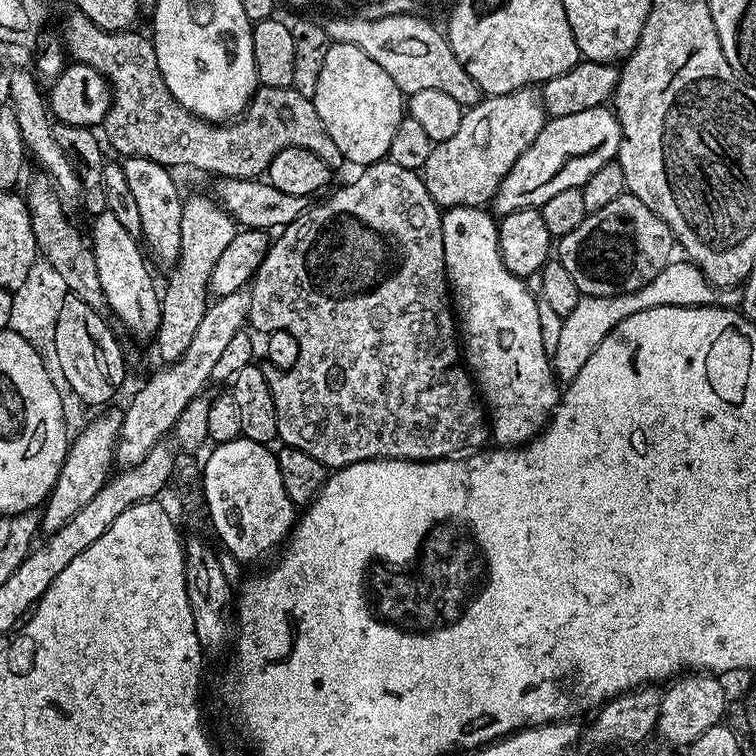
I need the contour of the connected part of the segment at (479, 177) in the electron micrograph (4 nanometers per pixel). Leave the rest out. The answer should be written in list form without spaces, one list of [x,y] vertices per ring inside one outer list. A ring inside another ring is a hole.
[[[531,87],[501,96],[485,95],[465,111],[462,126],[458,126],[453,136],[446,138],[446,142],[432,145],[430,158],[426,158],[422,169],[430,198],[444,210],[487,205],[495,196],[502,178],[506,178],[510,166],[514,166],[534,138],[538,138],[545,123],[546,113],[540,93]]]

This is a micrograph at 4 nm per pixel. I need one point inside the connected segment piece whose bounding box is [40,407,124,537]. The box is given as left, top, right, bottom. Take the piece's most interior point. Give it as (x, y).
(89, 464)

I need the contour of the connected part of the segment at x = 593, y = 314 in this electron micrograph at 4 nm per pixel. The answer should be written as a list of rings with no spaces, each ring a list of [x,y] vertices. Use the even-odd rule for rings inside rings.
[[[673,259],[664,267],[662,274],[650,278],[650,282],[646,282],[646,286],[642,286],[642,290],[634,290],[630,294],[618,294],[617,296],[581,296],[578,306],[574,306],[574,310],[570,310],[570,314],[563,316],[559,343],[551,358],[552,373],[556,376],[557,381],[564,386],[574,378],[578,378],[578,370],[582,370],[582,366],[586,366],[586,358],[590,358],[590,354],[594,354],[594,350],[598,350],[598,342],[602,342],[602,338],[606,338],[606,334],[610,334],[610,330],[614,330],[614,326],[618,326],[618,322],[630,318],[630,314],[638,314],[642,310],[650,310],[654,306],[710,306],[715,304],[717,308],[736,308],[741,300],[742,296],[739,291],[715,288],[700,273],[695,264],[687,259]]]

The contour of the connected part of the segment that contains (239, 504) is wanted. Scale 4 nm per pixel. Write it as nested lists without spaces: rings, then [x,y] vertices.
[[[244,436],[234,442],[222,442],[211,450],[213,452],[202,461],[202,489],[206,515],[212,519],[212,528],[217,538],[224,543],[225,550],[234,559],[244,564],[252,564],[263,556],[271,557],[287,541],[298,519],[297,509],[286,494],[286,486],[282,486],[276,452],[269,445],[259,444]]]

